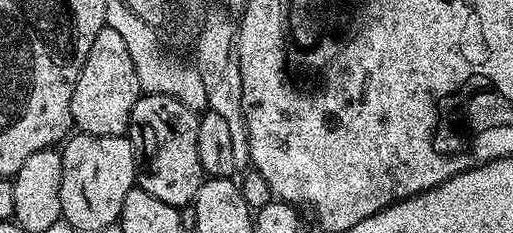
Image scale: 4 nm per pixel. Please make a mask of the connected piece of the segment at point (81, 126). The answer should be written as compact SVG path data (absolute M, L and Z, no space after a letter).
M104 26L93 38L93 46L89 46L89 54L85 58L85 66L81 66L81 74L77 78L77 86L71 99L71 122L80 133L89 136L122 136L130 129L133 106L139 101L141 89L137 82L137 70L133 70L133 58L129 58L129 49L125 41L117 34L117 30Z

